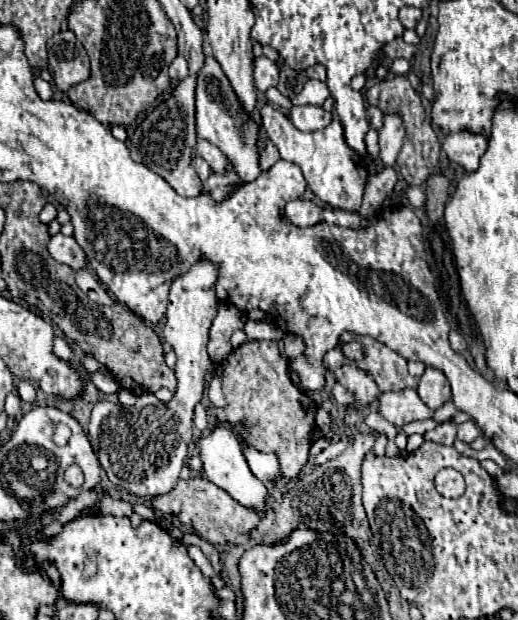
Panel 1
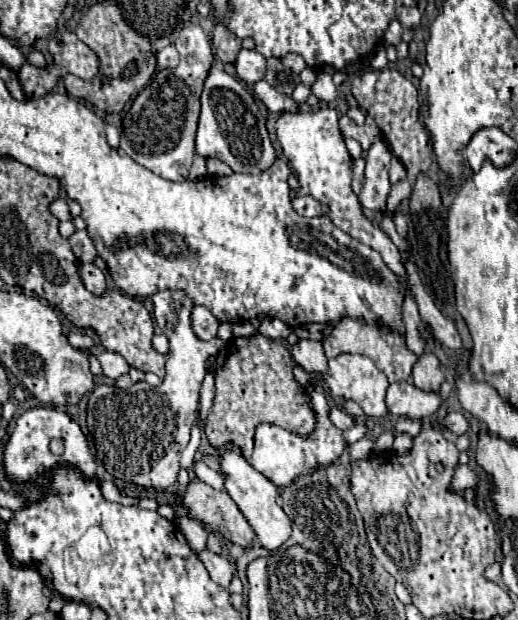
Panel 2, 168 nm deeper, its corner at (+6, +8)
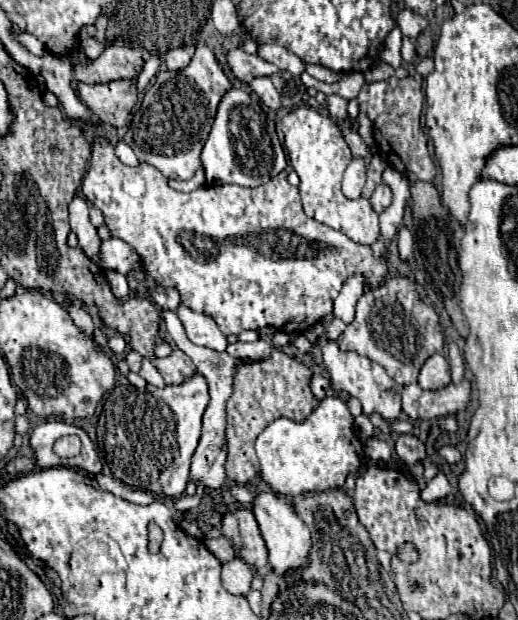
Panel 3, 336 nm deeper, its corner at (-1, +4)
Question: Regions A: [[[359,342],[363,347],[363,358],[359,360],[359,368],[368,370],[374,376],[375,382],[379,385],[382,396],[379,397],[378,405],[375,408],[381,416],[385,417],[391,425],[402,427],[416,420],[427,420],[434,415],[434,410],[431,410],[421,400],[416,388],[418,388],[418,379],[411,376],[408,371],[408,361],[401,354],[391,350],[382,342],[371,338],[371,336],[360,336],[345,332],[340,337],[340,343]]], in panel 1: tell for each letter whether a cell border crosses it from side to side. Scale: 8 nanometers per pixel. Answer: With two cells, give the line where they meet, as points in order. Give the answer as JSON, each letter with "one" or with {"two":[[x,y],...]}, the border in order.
{"A":{"two":[[415,389],[413,387],[405,387],[400,390],[390,390],[382,393]]}}

